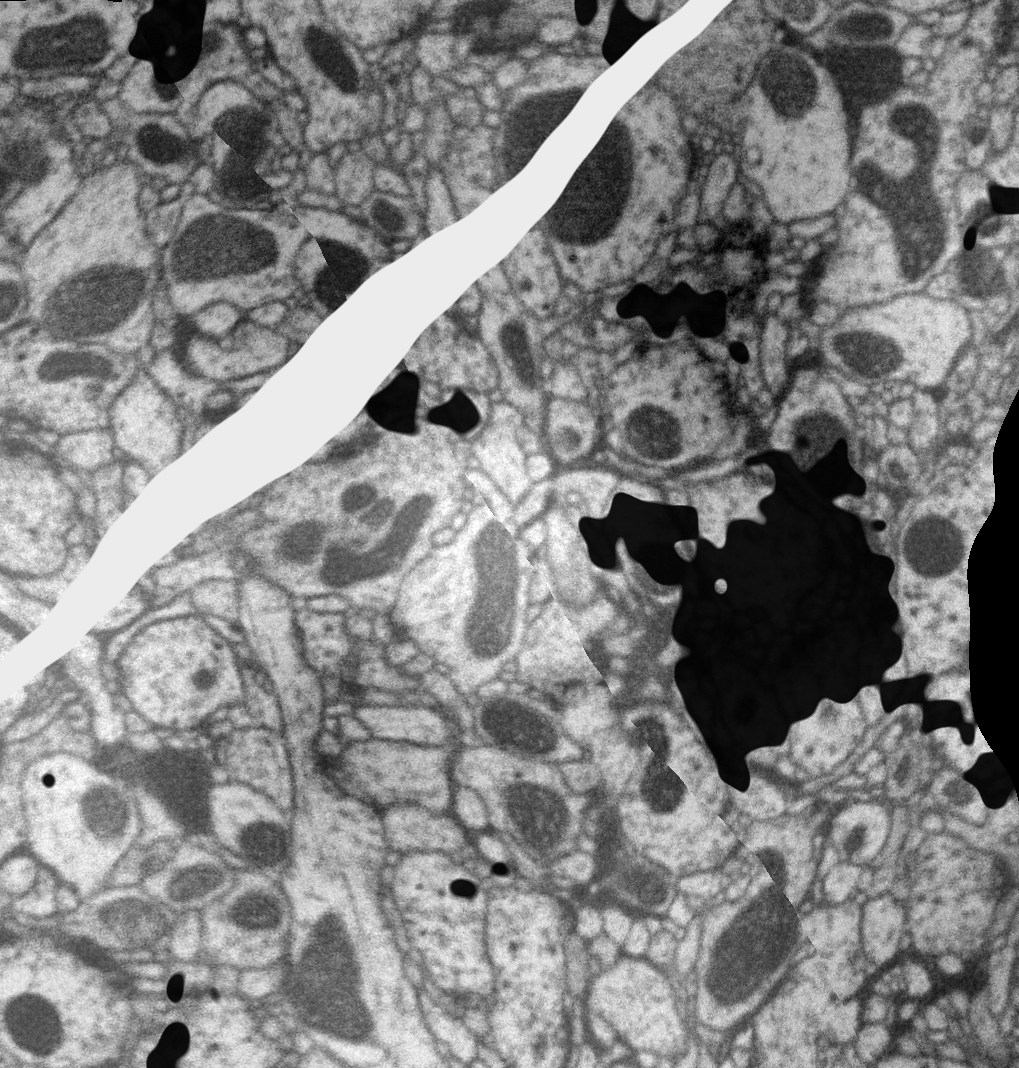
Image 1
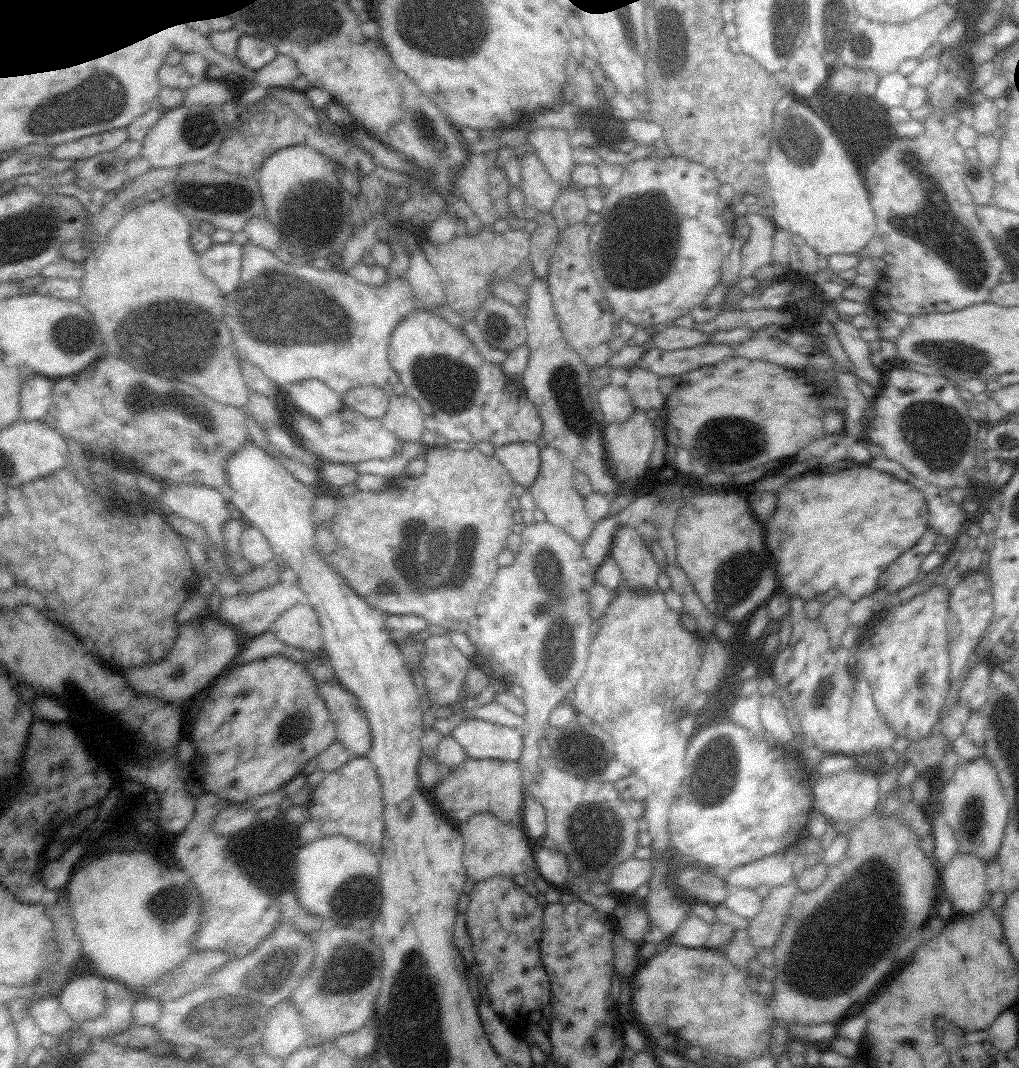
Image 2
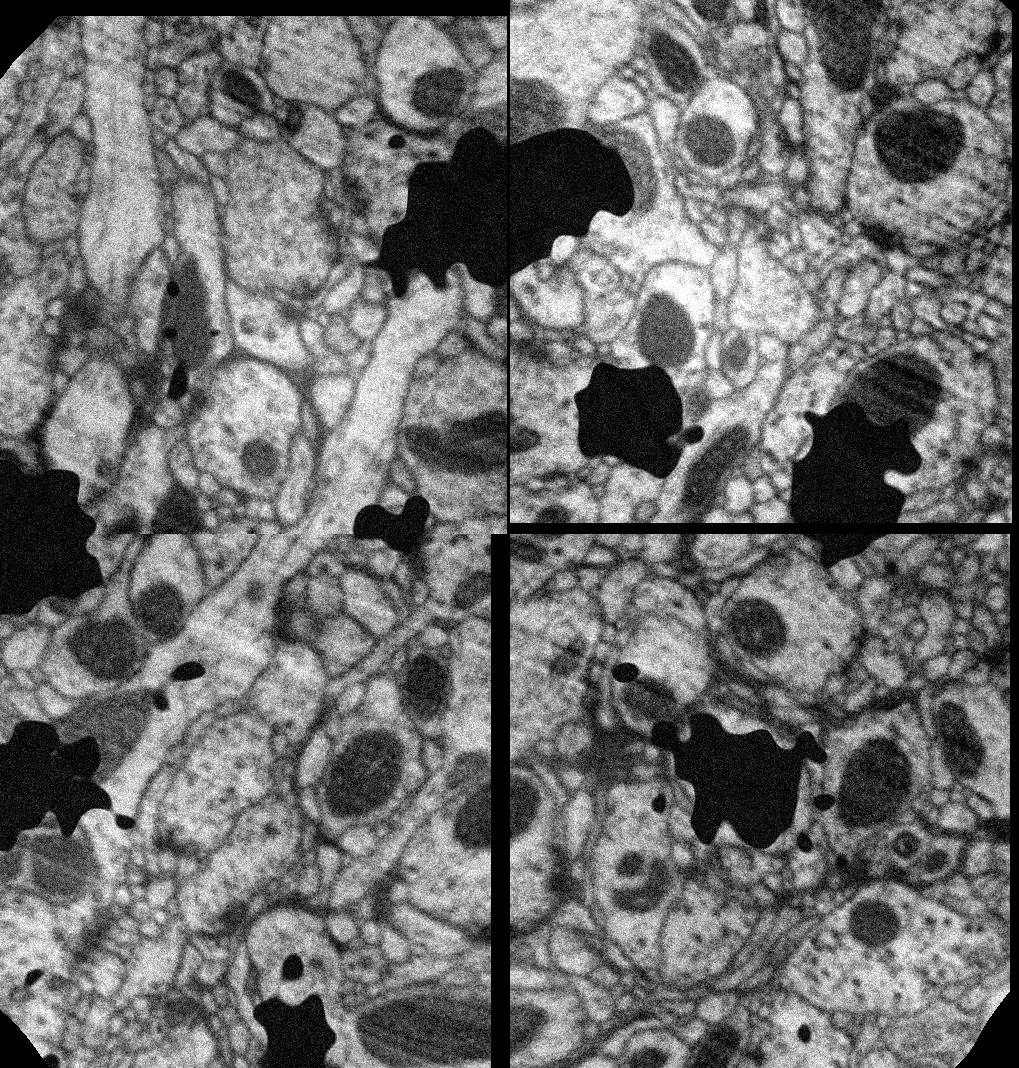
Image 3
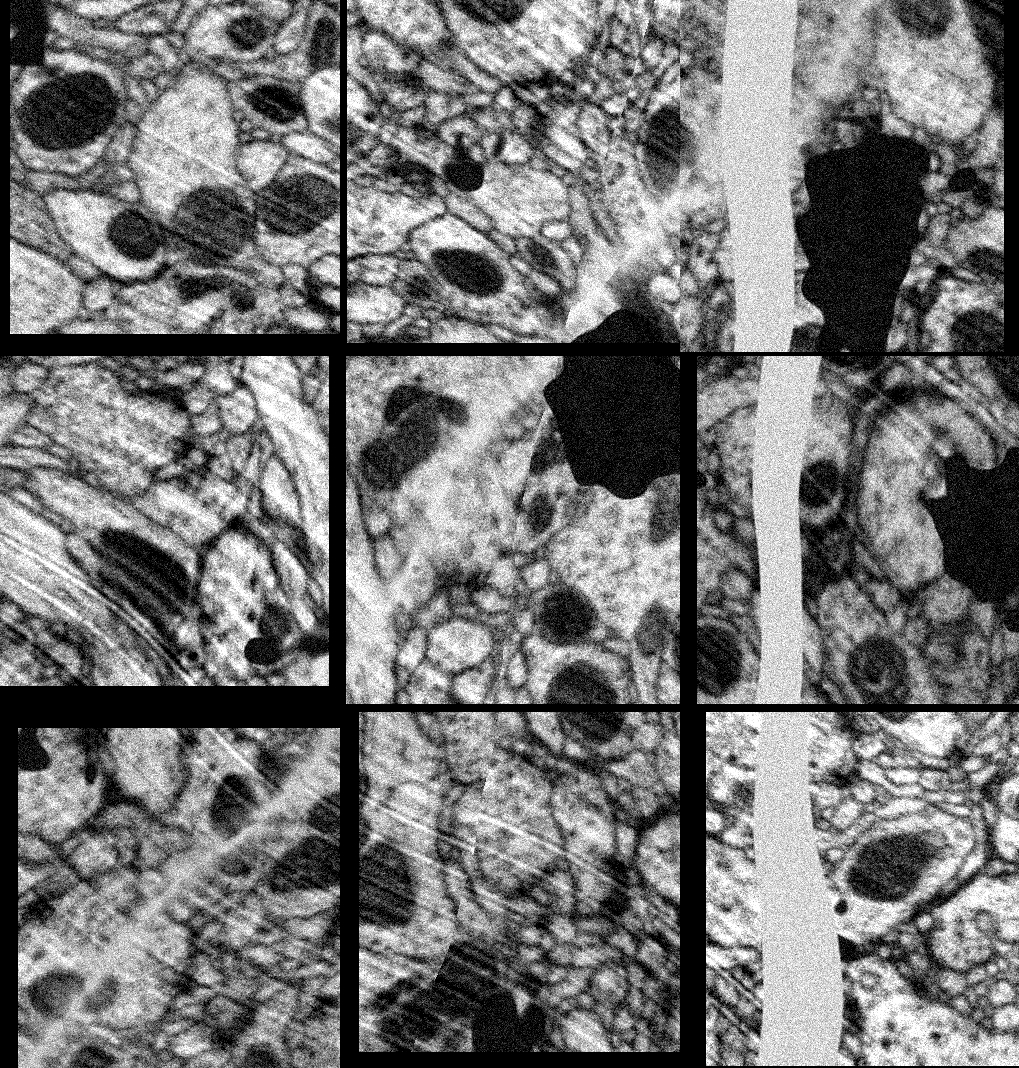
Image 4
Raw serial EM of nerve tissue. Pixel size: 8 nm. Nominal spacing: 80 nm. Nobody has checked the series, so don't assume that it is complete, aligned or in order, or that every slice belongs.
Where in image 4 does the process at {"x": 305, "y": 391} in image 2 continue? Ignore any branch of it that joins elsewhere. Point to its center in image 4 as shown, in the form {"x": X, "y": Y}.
{"x": 331, "y": 269}

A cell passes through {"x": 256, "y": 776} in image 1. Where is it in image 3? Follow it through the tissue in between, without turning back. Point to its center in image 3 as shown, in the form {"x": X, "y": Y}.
{"x": 226, "y": 534}

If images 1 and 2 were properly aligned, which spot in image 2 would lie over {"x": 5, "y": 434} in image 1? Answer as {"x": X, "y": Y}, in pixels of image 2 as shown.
{"x": 108, "y": 483}

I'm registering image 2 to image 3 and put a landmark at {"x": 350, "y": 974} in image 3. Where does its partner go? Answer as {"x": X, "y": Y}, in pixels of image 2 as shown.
{"x": 740, "y": 957}

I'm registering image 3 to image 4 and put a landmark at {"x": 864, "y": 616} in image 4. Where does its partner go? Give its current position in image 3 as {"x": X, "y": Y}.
{"x": 653, "y": 824}

